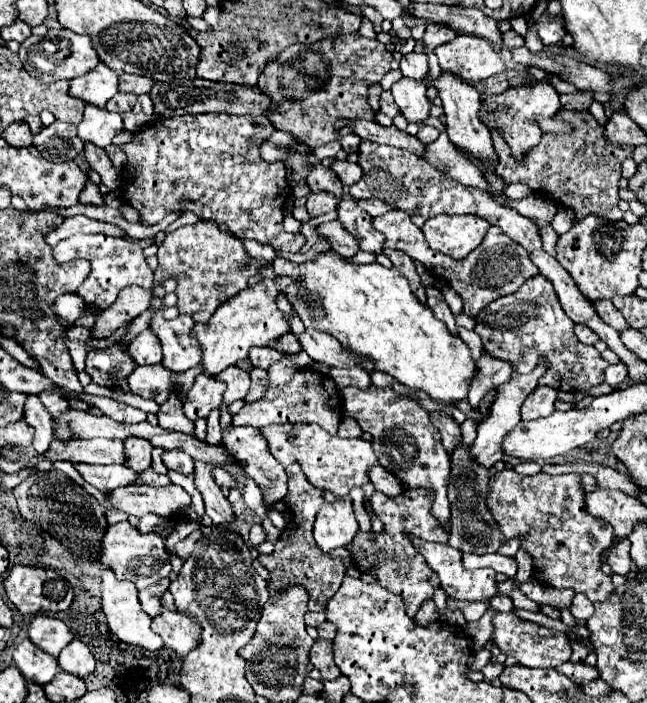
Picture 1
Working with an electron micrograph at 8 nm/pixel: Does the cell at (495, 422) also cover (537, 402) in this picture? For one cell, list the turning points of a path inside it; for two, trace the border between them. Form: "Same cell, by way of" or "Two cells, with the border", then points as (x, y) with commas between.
Two cells, with the border (521, 420), (520, 409), (524, 401), (539, 386)

